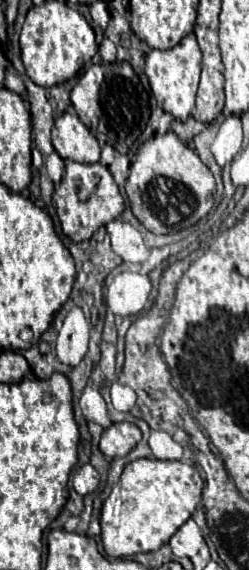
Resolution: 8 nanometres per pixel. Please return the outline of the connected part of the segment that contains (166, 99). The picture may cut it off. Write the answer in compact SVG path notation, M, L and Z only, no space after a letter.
M194 34L184 36L182 42L170 50L152 50L146 56L146 76L150 80L154 98L158 106L166 114L172 114L178 122L186 122L186 118L194 108L194 98L198 90L198 80L200 80L200 60L202 60L202 54Z

